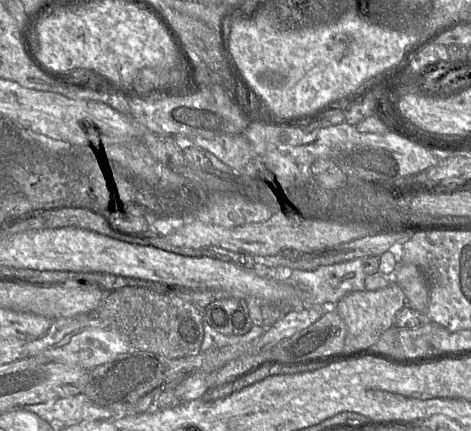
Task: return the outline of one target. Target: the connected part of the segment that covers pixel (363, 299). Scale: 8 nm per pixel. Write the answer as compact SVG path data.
M396 282L376 291L353 291L342 296L335 307L347 327L345 350L376 345L381 335L394 325L397 312L405 306L405 294Z

